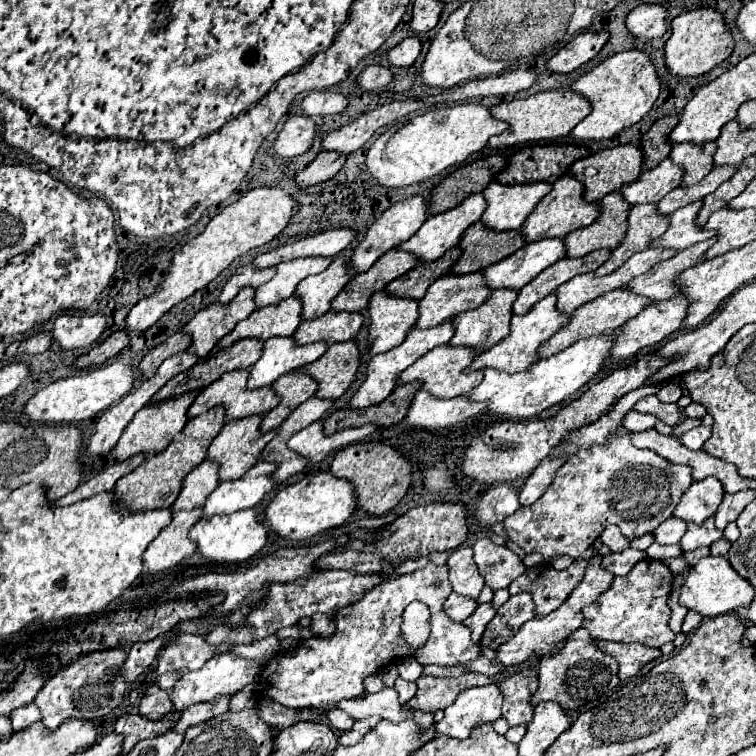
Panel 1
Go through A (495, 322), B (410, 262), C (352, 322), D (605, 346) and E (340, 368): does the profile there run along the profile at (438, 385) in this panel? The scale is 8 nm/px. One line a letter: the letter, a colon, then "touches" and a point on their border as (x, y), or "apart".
A: touches (466, 345)
B: apart
C: apart
D: touches (479, 382)
E: apart

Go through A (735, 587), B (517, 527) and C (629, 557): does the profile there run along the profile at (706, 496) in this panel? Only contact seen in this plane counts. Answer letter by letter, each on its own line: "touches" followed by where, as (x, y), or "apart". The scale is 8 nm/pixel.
A: apart
B: touches (680, 498)
C: apart

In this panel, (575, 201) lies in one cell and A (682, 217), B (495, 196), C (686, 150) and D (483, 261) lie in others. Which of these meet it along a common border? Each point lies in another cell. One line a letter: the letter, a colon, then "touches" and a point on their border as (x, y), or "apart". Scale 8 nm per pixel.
A: apart
B: touches (535, 207)
C: apart
D: touches (523, 236)

